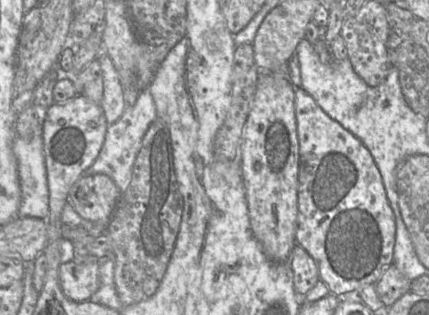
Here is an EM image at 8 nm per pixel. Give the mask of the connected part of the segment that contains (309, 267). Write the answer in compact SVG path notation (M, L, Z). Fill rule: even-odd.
M296 245L291 252L289 265L295 291L305 296L320 280L317 263L303 247Z

